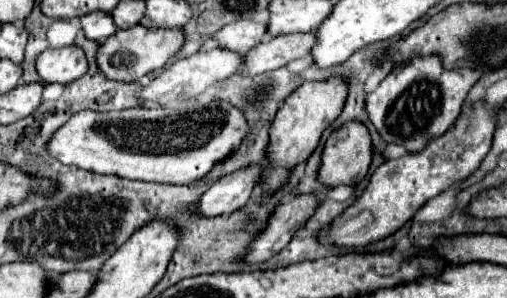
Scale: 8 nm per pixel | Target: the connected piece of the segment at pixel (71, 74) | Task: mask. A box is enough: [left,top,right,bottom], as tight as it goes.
[37,44,89,84]

